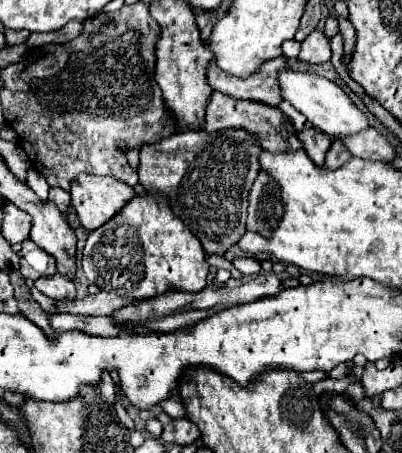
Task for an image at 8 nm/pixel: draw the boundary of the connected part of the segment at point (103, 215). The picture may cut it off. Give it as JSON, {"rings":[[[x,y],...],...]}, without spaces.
{"rings":[[[81,173],[71,183],[71,205],[85,229],[93,231],[113,219],[133,197],[135,189],[115,177]]]}

